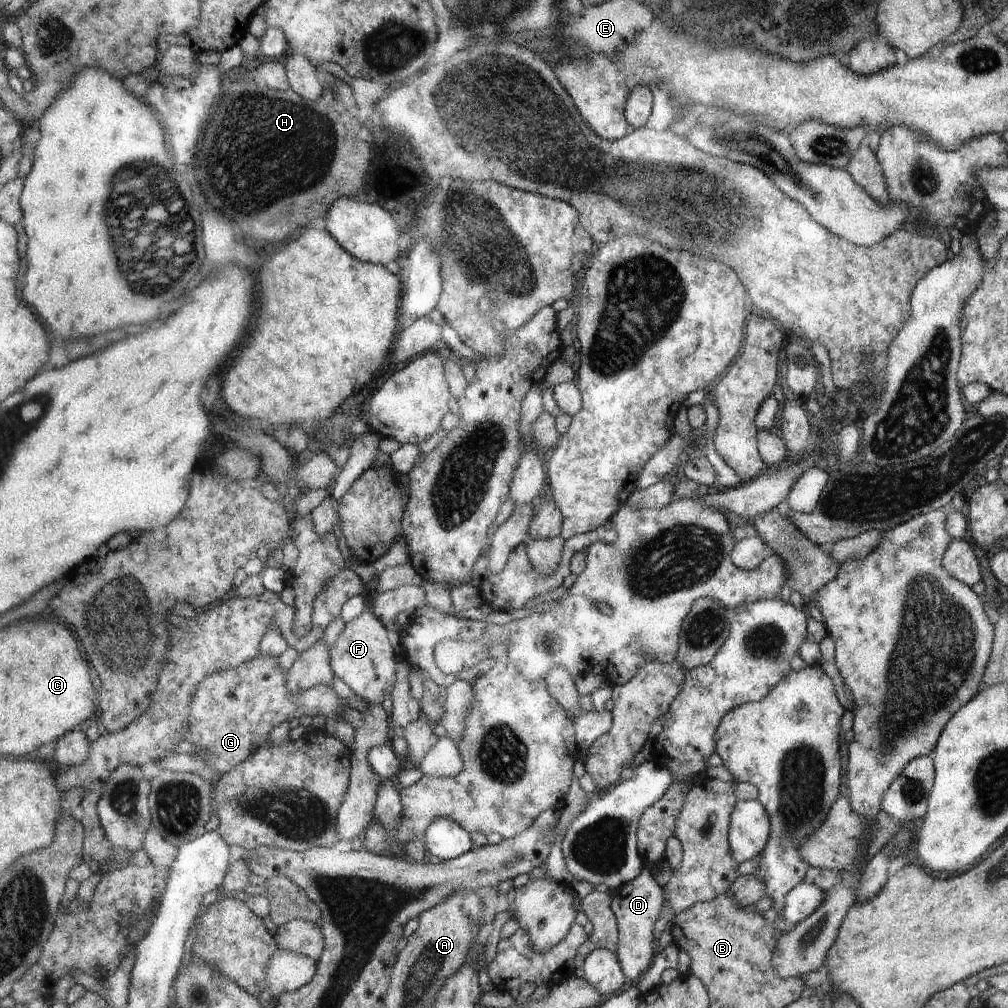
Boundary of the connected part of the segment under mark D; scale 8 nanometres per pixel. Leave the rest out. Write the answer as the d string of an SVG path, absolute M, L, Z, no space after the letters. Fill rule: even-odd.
M645 868L636 880L622 885L611 900L620 929L616 954L623 972L631 981L645 975L654 962L658 950L654 930L664 901L664 888L656 882L649 868Z

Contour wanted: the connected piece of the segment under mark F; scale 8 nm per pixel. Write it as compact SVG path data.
M366 607L359 617L346 624L330 654L334 674L355 693L358 703L381 703L385 692L392 694L398 674L397 660L402 656L393 652L387 628L371 608Z

